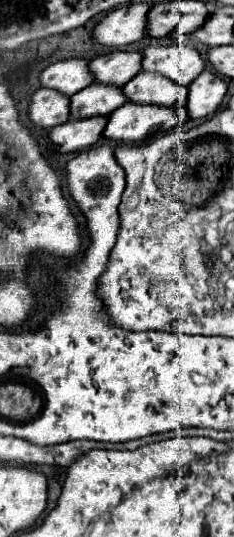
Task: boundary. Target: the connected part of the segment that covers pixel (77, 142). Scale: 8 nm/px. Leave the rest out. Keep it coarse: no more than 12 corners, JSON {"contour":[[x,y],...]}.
{"contour":[[106,117],[56,125],[48,137],[60,153],[76,153],[102,139]]}

